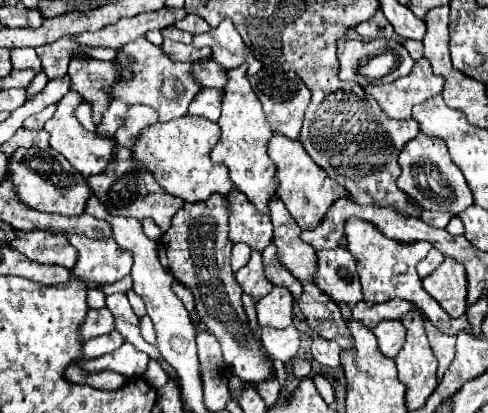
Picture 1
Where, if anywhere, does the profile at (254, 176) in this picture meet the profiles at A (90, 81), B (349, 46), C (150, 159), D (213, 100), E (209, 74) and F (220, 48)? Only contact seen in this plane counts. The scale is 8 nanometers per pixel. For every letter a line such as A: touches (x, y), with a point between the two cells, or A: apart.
A: apart
B: apart
C: touches (221, 163)
D: touches (221, 105)
E: touches (226, 79)
F: touches (239, 66)

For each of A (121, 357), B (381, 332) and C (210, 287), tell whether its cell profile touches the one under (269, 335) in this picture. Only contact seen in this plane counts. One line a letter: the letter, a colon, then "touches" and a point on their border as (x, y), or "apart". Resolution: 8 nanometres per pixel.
A: apart
B: apart
C: touches (264, 348)

